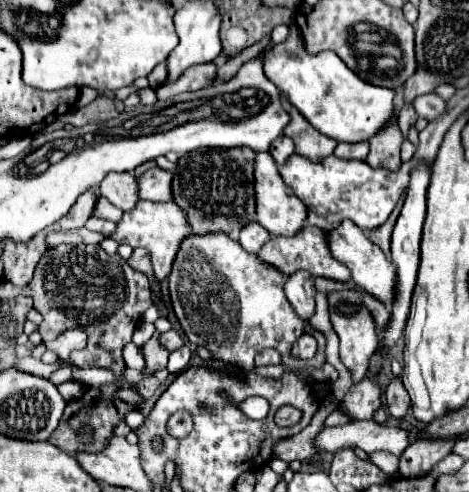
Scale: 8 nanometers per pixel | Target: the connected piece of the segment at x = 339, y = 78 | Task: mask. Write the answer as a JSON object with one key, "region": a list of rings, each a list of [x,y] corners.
{"region":[[[289,25],[289,37],[283,43],[267,45],[261,57],[263,57],[263,71],[265,71],[267,79],[273,81],[281,89],[281,93],[301,111],[301,115],[317,131],[321,131],[337,141],[357,143],[357,141],[371,139],[389,121],[389,117],[395,111],[395,107],[393,107],[395,93],[391,89],[377,87],[377,85],[371,85],[371,83],[359,79],[349,67],[345,67],[345,63],[333,51],[321,51],[317,55],[311,55],[303,45],[303,37],[301,37],[297,25]]]}

